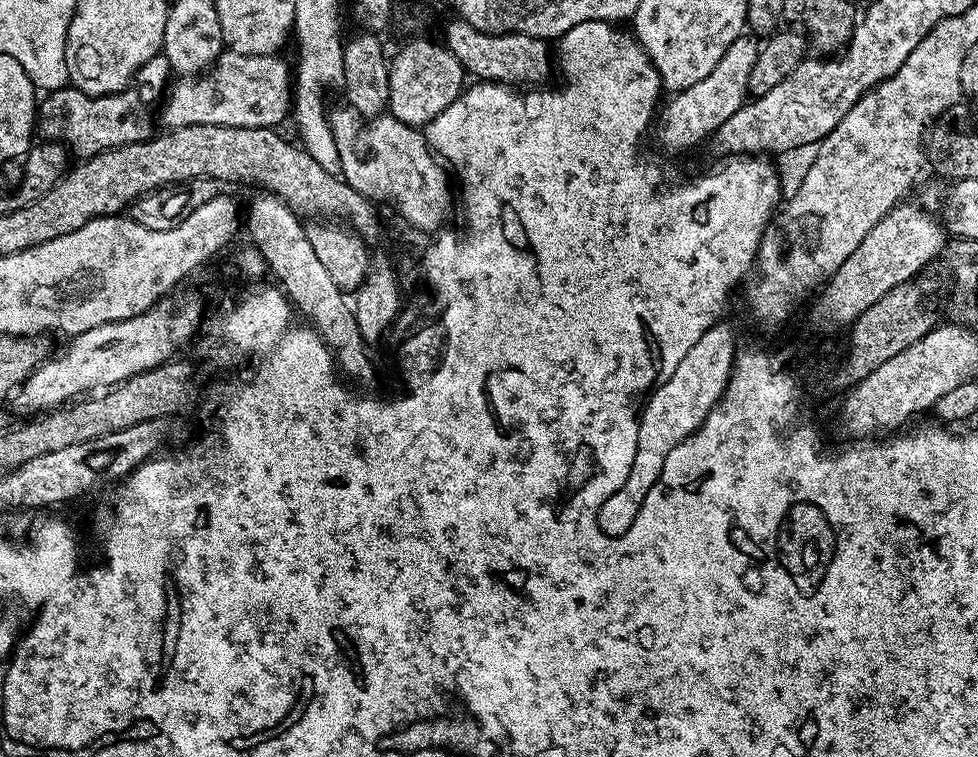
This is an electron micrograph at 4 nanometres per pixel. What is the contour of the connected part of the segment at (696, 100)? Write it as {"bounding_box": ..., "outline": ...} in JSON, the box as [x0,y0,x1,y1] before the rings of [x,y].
{"bounding_box":[658,35,760,152],"outline":[[[751,35],[739,36],[730,42],[730,48],[718,61],[718,66],[702,78],[702,82],[694,82],[686,90],[675,93],[668,105],[665,103],[658,112],[658,128],[660,124],[660,140],[668,148],[680,152],[683,148],[692,148],[704,139],[715,137],[718,126],[730,118],[749,99],[750,70],[760,53],[760,44]]]}

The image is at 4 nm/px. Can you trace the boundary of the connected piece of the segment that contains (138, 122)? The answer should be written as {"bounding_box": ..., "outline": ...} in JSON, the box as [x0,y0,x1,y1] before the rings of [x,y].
{"bounding_box":[37,86,154,158],"outline":[[[71,86],[49,91],[37,107],[37,131],[42,138],[65,144],[77,157],[87,158],[122,145],[148,140],[154,134],[148,121],[115,106],[113,97],[86,95]]]}

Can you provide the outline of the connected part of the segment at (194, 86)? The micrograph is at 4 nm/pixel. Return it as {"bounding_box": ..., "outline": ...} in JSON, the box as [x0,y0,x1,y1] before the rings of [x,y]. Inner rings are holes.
{"bounding_box":[162,49,294,128],"outline":[[[225,49],[211,70],[199,76],[179,77],[163,101],[162,120],[168,128],[190,125],[226,125],[235,128],[277,127],[291,107],[294,80],[291,67],[279,55],[238,54]]]}

